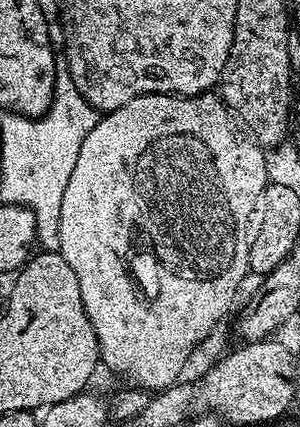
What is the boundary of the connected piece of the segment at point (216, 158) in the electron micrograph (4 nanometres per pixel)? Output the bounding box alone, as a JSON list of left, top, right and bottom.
[58,93,269,393]

